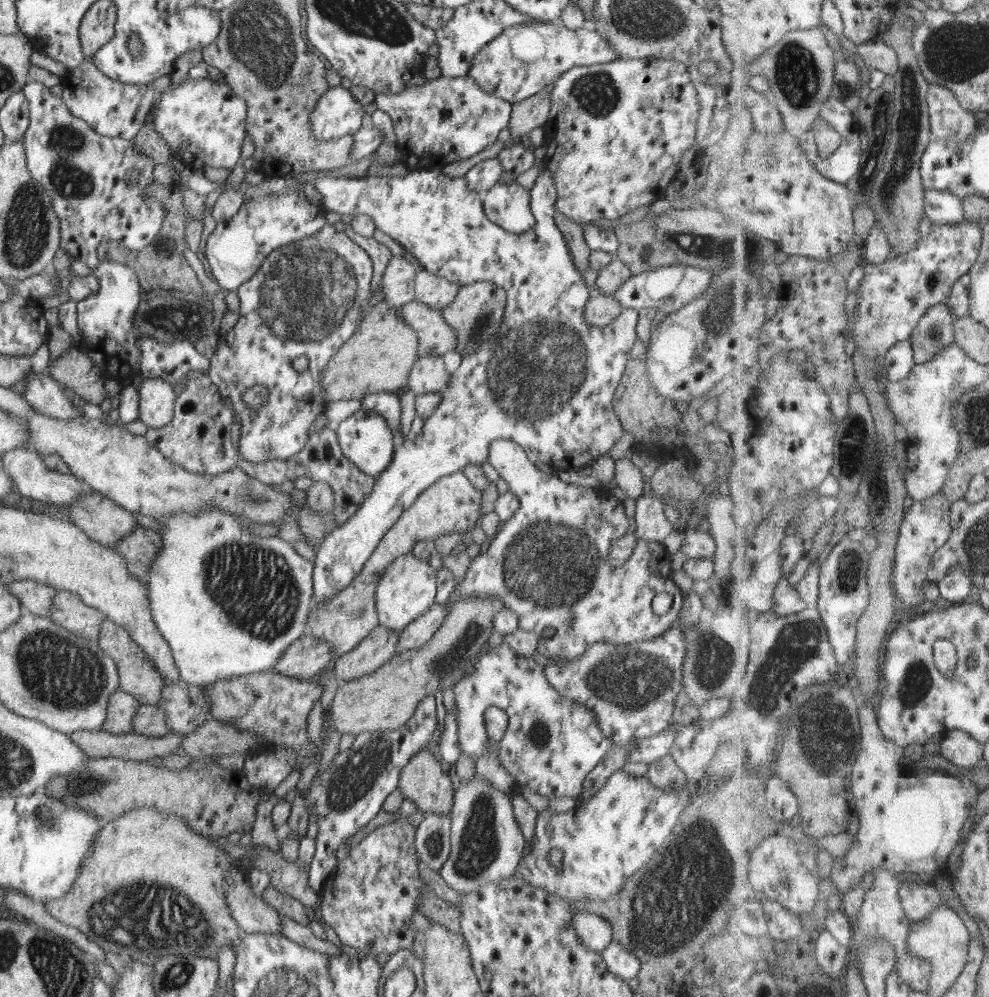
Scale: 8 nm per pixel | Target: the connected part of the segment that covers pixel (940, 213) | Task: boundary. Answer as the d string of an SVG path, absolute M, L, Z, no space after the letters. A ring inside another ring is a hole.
M930 189L927 193L927 216L933 223L961 223L967 218L966 202L952 191Z

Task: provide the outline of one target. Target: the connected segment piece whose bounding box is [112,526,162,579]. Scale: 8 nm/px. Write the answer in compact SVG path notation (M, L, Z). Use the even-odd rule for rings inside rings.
M139 526L134 534L122 538L112 548L116 548L116 551L129 561L130 575L134 579L142 579L150 572L156 556L162 550L162 537L159 533Z

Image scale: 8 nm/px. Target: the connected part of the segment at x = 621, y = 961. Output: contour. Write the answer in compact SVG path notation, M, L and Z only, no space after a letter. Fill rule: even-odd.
M611 942L602 952L602 958L611 973L622 980L630 981L638 976L640 960L624 945Z

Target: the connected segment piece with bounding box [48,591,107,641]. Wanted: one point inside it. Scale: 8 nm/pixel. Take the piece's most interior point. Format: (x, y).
(68, 611)

